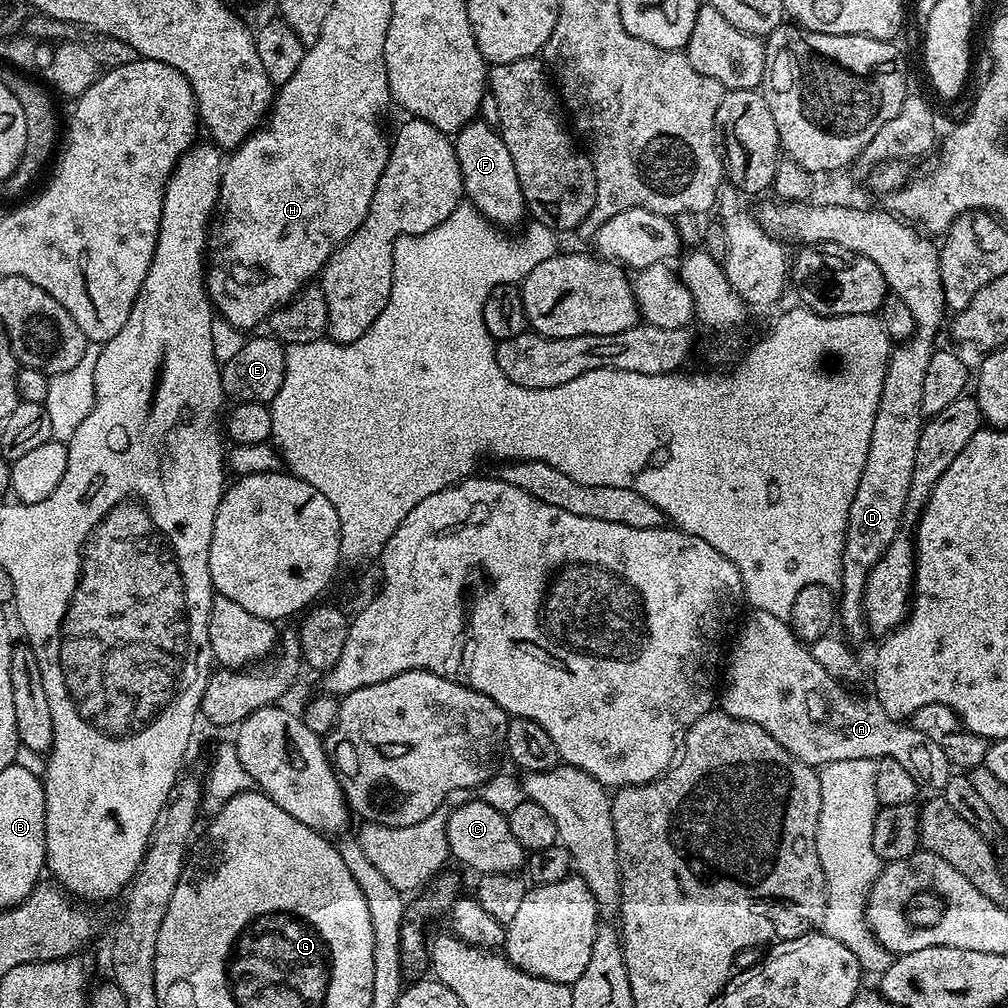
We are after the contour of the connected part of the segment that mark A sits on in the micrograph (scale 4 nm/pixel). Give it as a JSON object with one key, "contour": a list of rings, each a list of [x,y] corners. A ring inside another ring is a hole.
{"contour":[[[755,610],[749,611],[740,633],[736,636],[736,645],[728,656],[728,669],[722,672],[722,687],[718,692],[719,707],[739,720],[749,720],[774,738],[794,758],[813,766],[842,762],[843,760],[874,760],[883,757],[894,758],[910,773],[910,778],[921,789],[939,789],[940,763],[942,764],[942,746],[940,741],[912,728],[911,723],[897,722],[887,716],[882,706],[874,698],[855,696],[844,684],[826,674],[822,666],[811,656],[809,649],[792,633],[787,619]]]}

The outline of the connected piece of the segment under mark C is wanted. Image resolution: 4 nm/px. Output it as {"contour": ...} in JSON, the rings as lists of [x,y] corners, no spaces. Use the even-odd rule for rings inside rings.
{"contour":[[[481,798],[468,800],[449,811],[446,837],[449,839],[451,859],[469,864],[476,874],[489,872],[519,873],[526,864],[526,849],[510,834],[507,815],[494,809]]]}

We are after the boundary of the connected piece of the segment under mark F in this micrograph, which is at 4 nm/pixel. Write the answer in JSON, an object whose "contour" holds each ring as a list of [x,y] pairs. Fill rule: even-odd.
{"contour":[[[477,118],[462,131],[455,133],[454,143],[458,166],[462,170],[462,192],[467,203],[474,205],[491,224],[504,230],[512,230],[512,227],[526,216],[526,207],[514,161],[510,158],[499,131]]]}

